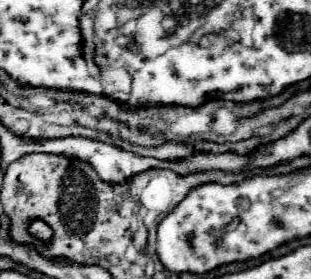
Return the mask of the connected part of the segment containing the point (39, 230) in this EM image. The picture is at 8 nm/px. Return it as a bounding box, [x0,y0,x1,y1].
[27,219,53,243]

